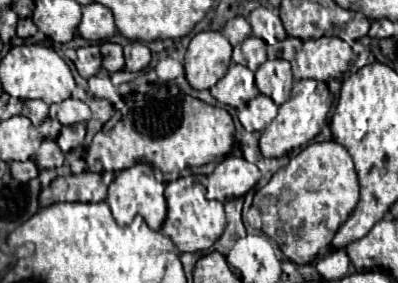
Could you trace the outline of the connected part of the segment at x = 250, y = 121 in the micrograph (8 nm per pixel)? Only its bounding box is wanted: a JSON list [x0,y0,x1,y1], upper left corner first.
[236,94,278,132]

